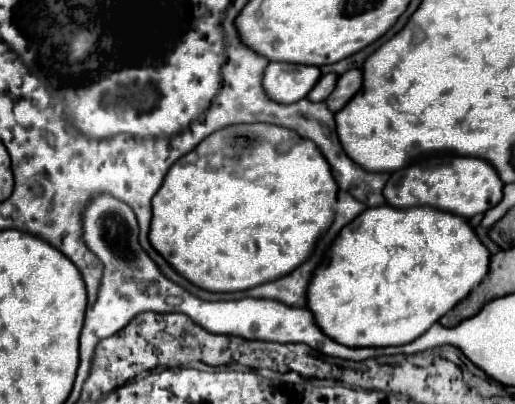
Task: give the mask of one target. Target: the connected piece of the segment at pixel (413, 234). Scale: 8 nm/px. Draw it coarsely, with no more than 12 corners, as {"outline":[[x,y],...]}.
{"outline":[[366,209],[306,307],[340,345],[426,333],[486,275],[466,219]]}

